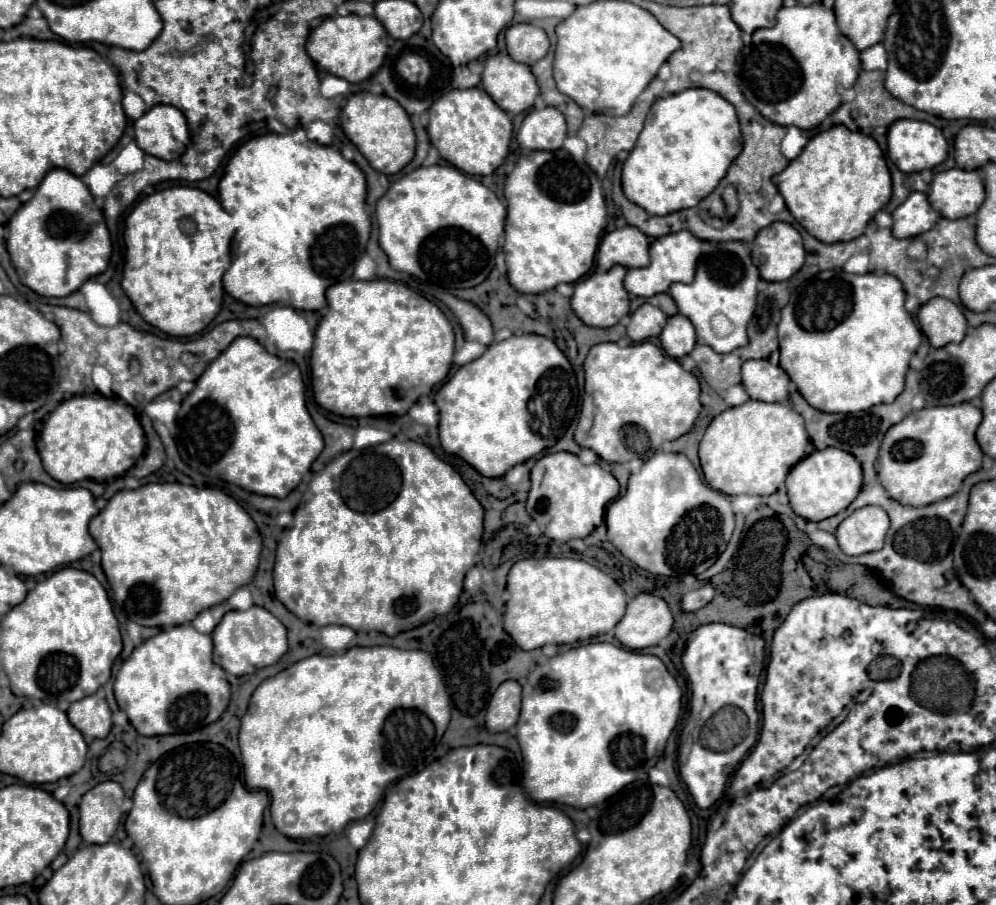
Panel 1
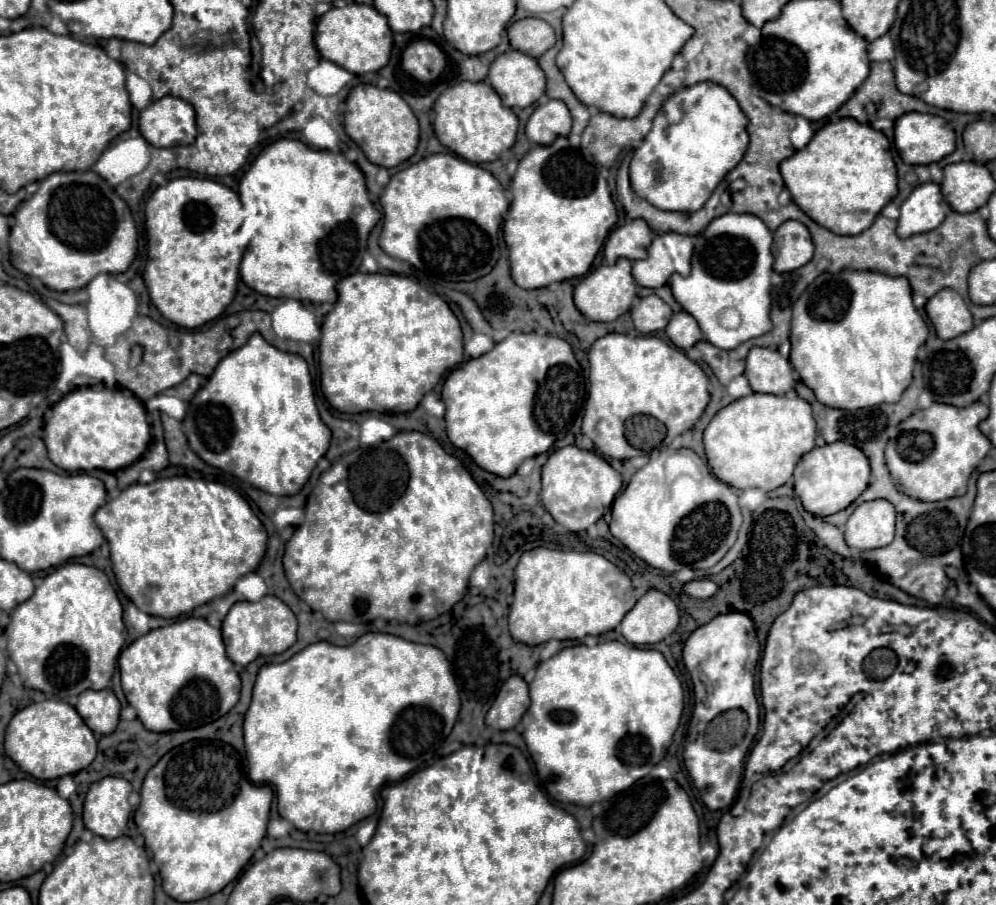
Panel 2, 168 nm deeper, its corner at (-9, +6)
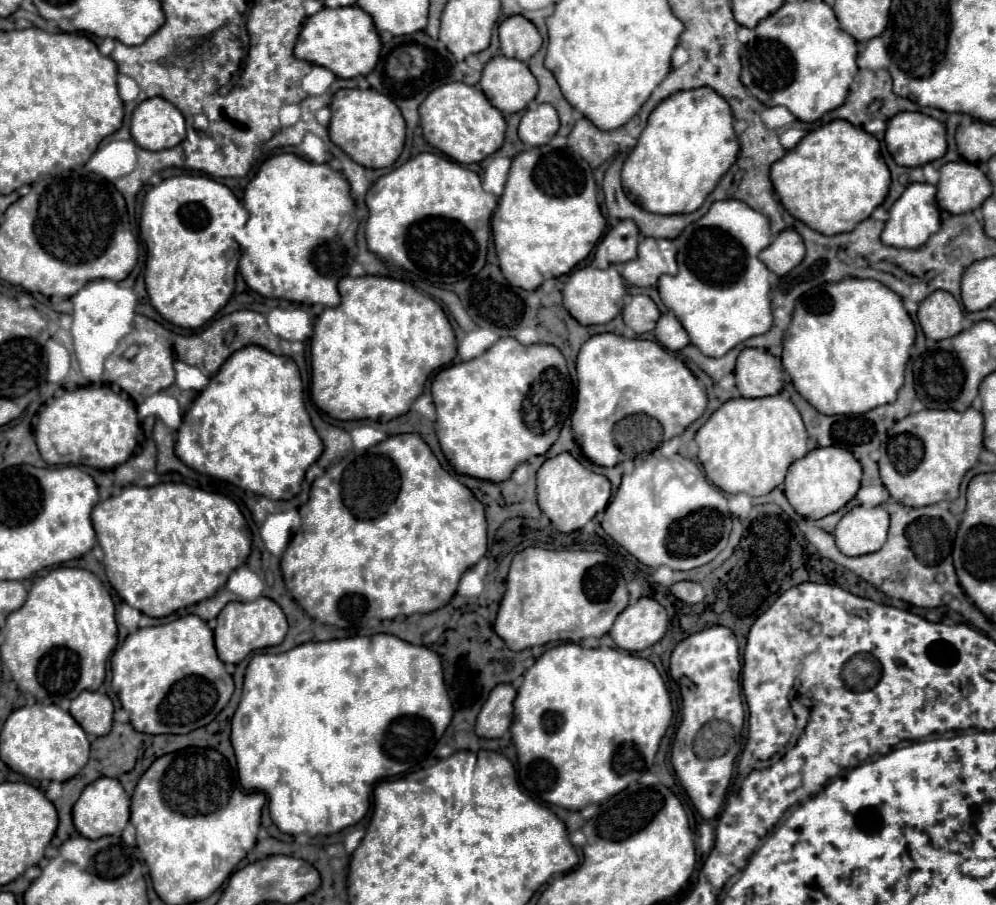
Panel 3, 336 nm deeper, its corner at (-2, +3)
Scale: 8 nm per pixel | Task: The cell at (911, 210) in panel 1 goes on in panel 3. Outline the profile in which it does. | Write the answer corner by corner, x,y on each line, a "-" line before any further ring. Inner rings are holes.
909,184
901,194
901,198
889,210
889,220
885,222
885,230
881,234
883,244
893,248
923,246
927,238
939,230
939,224
941,224
941,212
935,204
935,192
937,188
931,184

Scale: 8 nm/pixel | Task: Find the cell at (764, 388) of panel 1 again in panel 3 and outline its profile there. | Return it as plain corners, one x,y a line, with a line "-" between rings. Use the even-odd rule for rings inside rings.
745,348
737,358
735,380
743,398
775,396
783,388
781,360
763,348

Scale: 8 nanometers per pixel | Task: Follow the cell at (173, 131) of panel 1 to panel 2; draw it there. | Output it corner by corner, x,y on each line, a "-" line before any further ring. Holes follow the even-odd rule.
166,95
140,111
138,127
154,147
190,145
196,139
194,107
178,97

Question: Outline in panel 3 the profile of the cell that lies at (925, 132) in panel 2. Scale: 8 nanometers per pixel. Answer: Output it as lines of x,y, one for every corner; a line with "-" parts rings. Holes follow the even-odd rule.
901,112
887,122
885,144
899,166
925,166
947,152
945,126
921,112

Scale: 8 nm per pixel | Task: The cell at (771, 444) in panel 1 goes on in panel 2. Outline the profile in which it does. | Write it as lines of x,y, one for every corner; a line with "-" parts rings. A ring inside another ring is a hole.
752,393
720,409
704,431
704,449
712,473
736,487
774,491
792,479
798,459
814,449
816,423
810,405
800,397

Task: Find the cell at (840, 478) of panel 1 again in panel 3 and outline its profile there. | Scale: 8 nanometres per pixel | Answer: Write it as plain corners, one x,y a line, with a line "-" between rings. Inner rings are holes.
815,448
805,458
791,464
785,478
785,496
797,514
819,520
827,514
843,508
859,490
861,482
861,464
845,448

